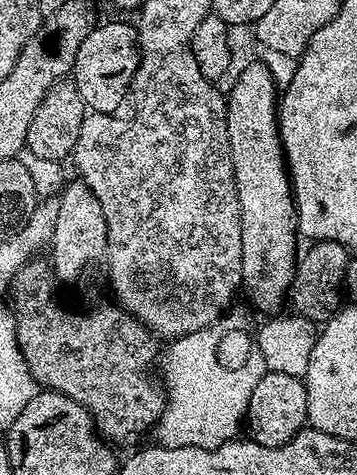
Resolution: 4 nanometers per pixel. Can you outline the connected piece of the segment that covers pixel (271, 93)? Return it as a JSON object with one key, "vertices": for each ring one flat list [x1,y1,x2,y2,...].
{"vertices":[[252,63,239,73,226,94,227,130,231,162,235,168,235,190,241,215,241,271,245,293,263,315,271,315,285,305,295,279,297,218,289,168,283,142,279,140,277,90,273,77,263,65]]}

